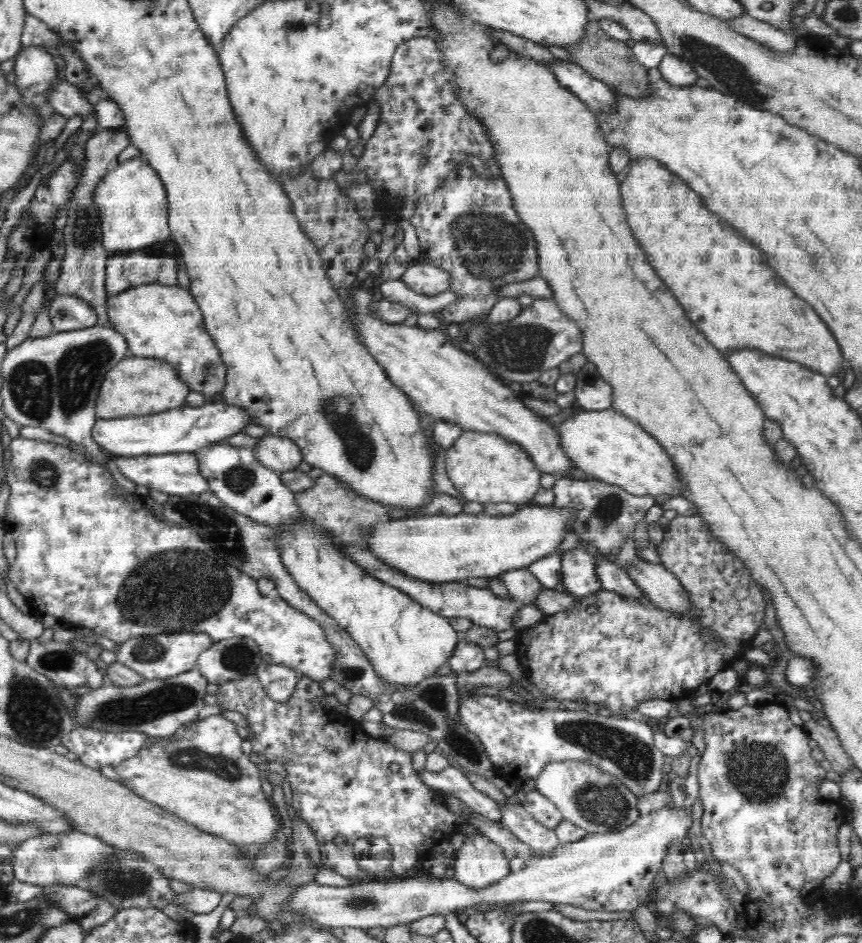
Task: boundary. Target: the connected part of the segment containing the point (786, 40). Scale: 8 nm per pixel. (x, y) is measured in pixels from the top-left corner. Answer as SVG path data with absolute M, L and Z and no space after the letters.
M748 13L738 16L738 19L726 20L734 31L750 37L752 40L776 52L794 52L796 37L788 36L767 22L752 18Z

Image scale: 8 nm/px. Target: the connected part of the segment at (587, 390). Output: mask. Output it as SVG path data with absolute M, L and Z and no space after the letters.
M586 363L576 373L576 388L573 393L577 405L590 411L606 410L612 407L613 388L598 374L595 364Z

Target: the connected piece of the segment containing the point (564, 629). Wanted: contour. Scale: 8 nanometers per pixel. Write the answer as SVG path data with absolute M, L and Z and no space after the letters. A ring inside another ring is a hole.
M698 514L676 515L658 546L658 556L661 565L680 581L692 600L692 618L681 618L672 611L662 610L646 596L628 598L600 589L593 595L580 597L574 608L544 616L535 625L520 630L515 641L516 656L520 658L526 676L540 692L558 701L594 702L594 707L606 705L608 713L625 715L636 711L646 700L663 699L674 703L688 698L700 685L708 684L713 676L745 659L746 651L753 648L753 640L763 626L766 612L764 596L745 564L717 544L711 532L707 532L705 520ZM703 633L720 639L722 644L715 646Z

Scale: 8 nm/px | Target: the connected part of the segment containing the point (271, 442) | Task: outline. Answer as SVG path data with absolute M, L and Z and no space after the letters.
M268 435L258 439L254 446L256 459L262 465L277 471L278 473L298 469L302 462L302 453L296 441L278 435Z

